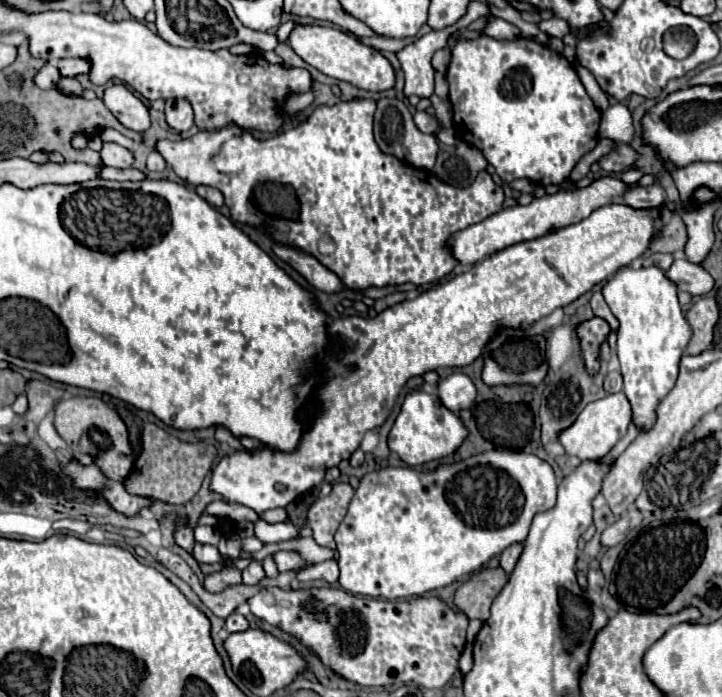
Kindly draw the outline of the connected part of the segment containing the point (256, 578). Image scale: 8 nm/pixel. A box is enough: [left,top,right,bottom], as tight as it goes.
[243,561,265,585]

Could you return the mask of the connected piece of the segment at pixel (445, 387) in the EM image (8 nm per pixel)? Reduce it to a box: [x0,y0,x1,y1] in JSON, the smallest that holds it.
[437,373,477,413]

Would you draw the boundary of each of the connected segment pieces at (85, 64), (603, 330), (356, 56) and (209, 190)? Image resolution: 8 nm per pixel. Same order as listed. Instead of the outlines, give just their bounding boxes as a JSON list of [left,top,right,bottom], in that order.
[[59,57,91,77],[577,317,609,373],[289,23,395,91],[195,185,223,207]]

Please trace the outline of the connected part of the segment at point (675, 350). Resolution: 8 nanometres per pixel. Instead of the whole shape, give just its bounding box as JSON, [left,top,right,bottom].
[603,267,691,431]

